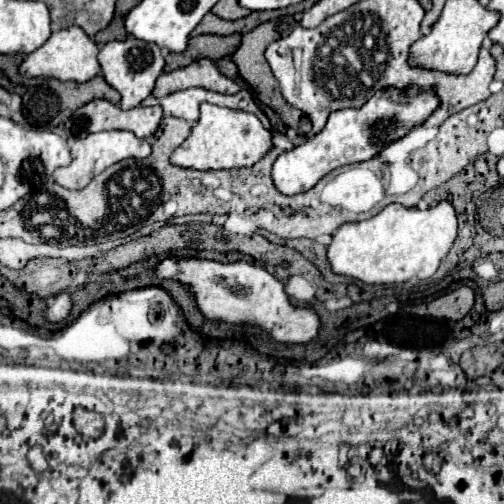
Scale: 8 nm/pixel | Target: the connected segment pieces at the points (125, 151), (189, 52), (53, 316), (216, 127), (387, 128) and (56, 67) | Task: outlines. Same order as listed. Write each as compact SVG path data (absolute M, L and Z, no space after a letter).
M108 130L108 132L96 132L96 134L88 134L82 138L76 138L72 144L72 164L66 168L56 168L52 178L56 184L64 186L64 188L84 188L96 174L104 172L108 166L128 160L128 158L148 158L152 148L150 142L144 138L136 138L134 132L128 130Z
M232 34L232 36L196 36L190 38L188 48L180 54L170 52L166 56L166 72L172 72L176 68L188 66L190 62L198 60L198 58L210 58L210 60L220 60L224 56L230 56L240 44L240 34Z
M60 292L60 294L56 294L52 298L52 304L46 306L44 314L46 314L46 318L50 322L62 322L70 314L70 310L72 310L72 298L70 298L70 294L68 292Z
M204 102L200 106L200 120L192 128L192 134L174 150L170 156L172 164L196 170L228 170L228 168L250 168L262 160L272 148L272 134L262 126L262 122L242 110L220 108Z
M436 86L414 92L408 92L408 88L378 90L360 108L344 108L332 112L326 126L318 134L314 134L294 150L280 154L272 168L272 180L282 194L306 192L322 176L326 176L338 166L376 158L386 146L400 140L410 130L422 126L440 108L440 104L442 100L436 94Z
M70 26L58 32L52 32L52 36L46 40L44 46L28 54L22 64L20 64L20 74L34 78L34 76L44 76L44 78L56 78L56 80L74 80L74 82L88 82L94 76L100 74L100 64L98 64L98 46L94 44L92 38L86 36L86 32L80 26Z

